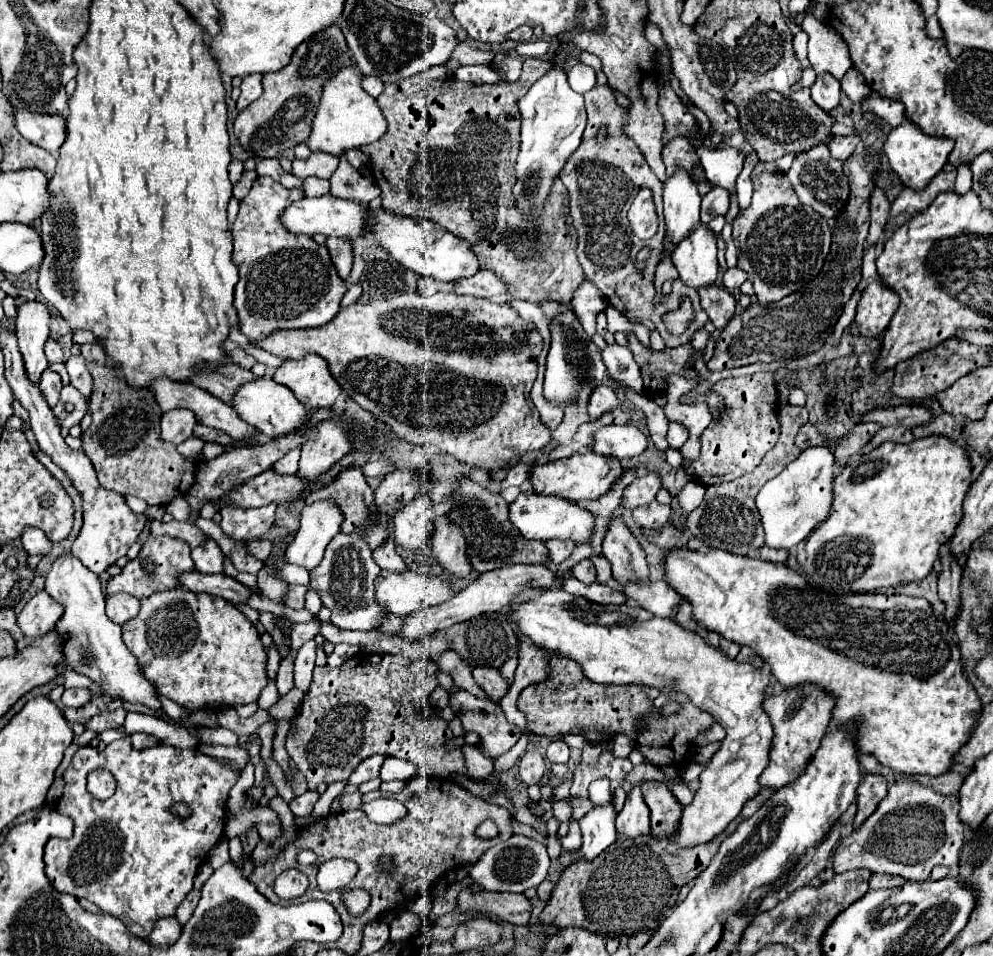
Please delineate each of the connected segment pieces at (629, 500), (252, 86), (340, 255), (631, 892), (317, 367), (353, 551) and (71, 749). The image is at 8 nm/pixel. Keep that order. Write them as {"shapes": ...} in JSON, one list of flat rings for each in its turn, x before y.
{"shapes":[[[649,471,647,475,635,479,625,491,623,491,623,507,627,509,635,509,639,505,649,505,651,501,655,501,657,491,663,487,661,477,653,471]],[[247,75,247,79,243,79,243,83,241,83,241,97,237,101,237,109,243,111,249,103,259,99,261,93,263,93,261,75]],[[329,237,327,239,327,249,331,255,331,261,339,273,339,277,345,281,351,273,353,267,353,253,351,253,351,243,347,243,347,239,337,239,337,237]],[[619,837,599,859,581,859,563,871,547,907,539,915,539,925,545,929,583,927,603,937,631,937,639,931,655,933,665,913,677,905,681,887,707,869,719,845,713,839,711,843,691,847,689,853,677,853,679,845,667,839]],[[319,355,283,361,275,369,273,381,289,387,295,399,311,409,331,407,341,393,341,387,331,377,325,359,321,359]],[[335,535,325,549,323,561,309,571,311,587,319,593,323,605,331,611,331,623,337,629,357,629,373,631,381,627,381,621,389,615,389,609,375,599,375,577,379,575,379,565,371,557,371,549,361,539,351,539,349,535]],[[72,742,71,745,66,749,63,761,61,762,60,766,57,768,55,772,55,777,62,777,63,772,71,764,73,756,79,748,80,748,79,745]]]}

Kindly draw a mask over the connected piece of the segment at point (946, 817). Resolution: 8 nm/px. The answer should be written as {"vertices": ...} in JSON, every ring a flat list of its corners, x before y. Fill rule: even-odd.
{"vertices":[[907,777,889,785,887,797,863,825,841,839,833,855,833,871,845,873,853,869,869,869,873,873,899,875,907,881,927,881,935,865,955,869,959,849,965,839,965,825,959,819,959,799,941,795]]}

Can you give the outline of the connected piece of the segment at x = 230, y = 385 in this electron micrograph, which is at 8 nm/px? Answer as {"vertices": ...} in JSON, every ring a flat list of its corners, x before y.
{"vertices":[[229,363,229,365,215,369,215,371,203,369,199,375,195,375,195,379,191,379,191,383,209,391,211,395,221,399,223,403,233,405,233,395,239,391,241,385,249,383,251,379,255,379,255,375,249,369,243,369,243,367,237,367,235,363]]}

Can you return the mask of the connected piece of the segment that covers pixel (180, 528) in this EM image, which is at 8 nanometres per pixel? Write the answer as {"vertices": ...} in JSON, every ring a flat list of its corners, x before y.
{"vertices":[[151,521,149,525,151,529,151,535,169,535,173,539,181,539,185,541,191,549,203,545,207,541,207,535,193,523,187,523,187,521,169,521,169,523,161,523,161,521]]}

